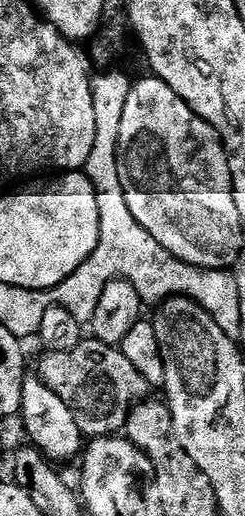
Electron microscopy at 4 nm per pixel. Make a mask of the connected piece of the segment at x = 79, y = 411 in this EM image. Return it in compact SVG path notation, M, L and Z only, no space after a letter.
M85 339L71 351L46 352L44 356L39 376L43 383L47 383L47 387L51 387L51 391L55 391L55 395L59 395L59 399L63 399L63 403L67 403L71 415L75 415L75 423L79 423L86 438L96 439L120 434L133 406L150 396L151 387L147 379L143 379L143 375L139 375L139 371L131 367L127 355L123 355L116 345L104 345L96 339Z

